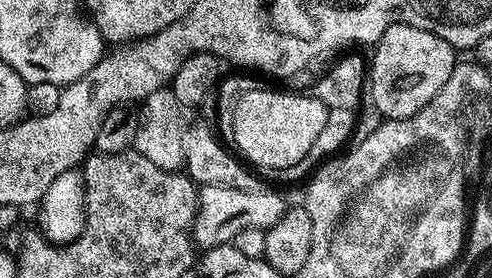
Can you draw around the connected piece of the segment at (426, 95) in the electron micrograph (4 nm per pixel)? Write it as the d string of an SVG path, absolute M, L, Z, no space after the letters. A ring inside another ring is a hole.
M408 24L390 26L373 50L374 55L368 58L368 98L374 101L383 119L407 118L420 112L448 84L456 65L455 47L432 32L424 32L424 28Z

